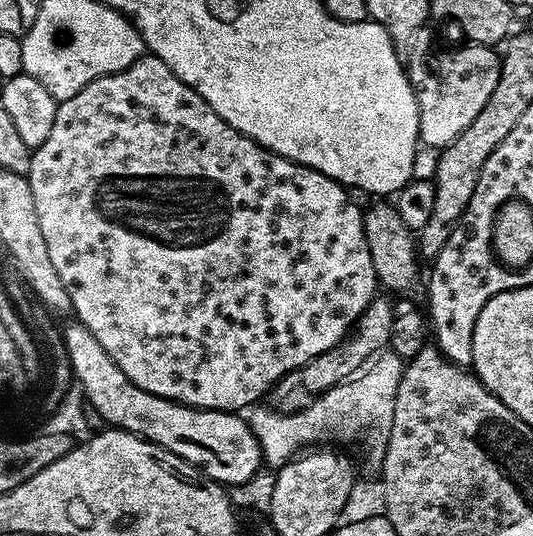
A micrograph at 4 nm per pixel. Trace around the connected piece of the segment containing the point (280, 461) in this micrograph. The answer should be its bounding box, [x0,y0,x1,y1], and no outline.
[249,349,404,469]

